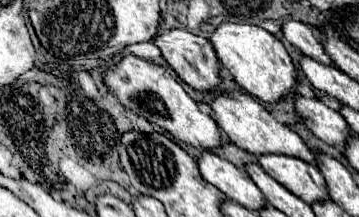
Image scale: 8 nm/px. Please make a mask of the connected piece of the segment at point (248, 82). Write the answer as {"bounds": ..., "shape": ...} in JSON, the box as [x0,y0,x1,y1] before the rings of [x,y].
{"bounds":[209,24,295,102],"shape":[[[221,24],[209,38],[219,62],[233,74],[235,82],[263,102],[279,102],[295,86],[295,66],[285,46],[267,30],[251,24]]]}

